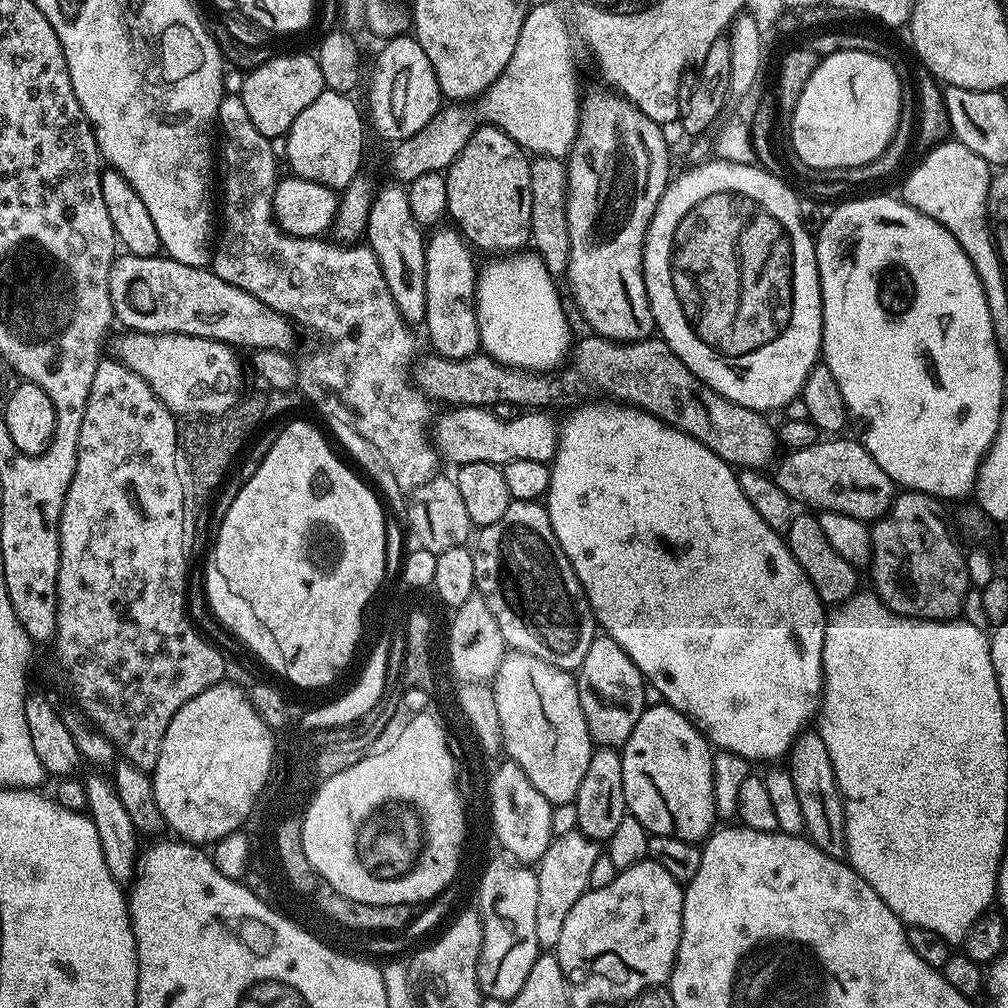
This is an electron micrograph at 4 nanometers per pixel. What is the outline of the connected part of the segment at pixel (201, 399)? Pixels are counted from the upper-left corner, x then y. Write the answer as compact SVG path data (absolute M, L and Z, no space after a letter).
M129 331L124 340L122 362L134 370L154 390L154 394L173 414L191 417L199 414L204 418L219 416L235 406L240 392L240 364L236 361L237 353L220 340L198 338L190 334L177 332L134 332Z

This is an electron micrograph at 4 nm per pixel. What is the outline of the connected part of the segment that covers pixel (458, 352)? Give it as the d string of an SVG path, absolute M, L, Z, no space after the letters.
M437 227L433 236L427 237L426 250L426 314L423 327L428 328L428 340L433 344L435 355L444 356L448 360L461 360L467 356L477 355L481 351L480 327L476 321L476 282L478 264L472 261L473 249L455 227Z

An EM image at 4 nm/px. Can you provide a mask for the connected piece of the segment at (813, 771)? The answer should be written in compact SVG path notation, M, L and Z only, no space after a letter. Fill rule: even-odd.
M806 730L797 737L792 745L791 760L792 765L787 765L786 770L794 778L798 803L802 805L807 839L816 844L818 850L837 858L843 857L848 850L844 795L838 790L838 782L834 778L834 766L830 762L826 742L822 742L819 731Z

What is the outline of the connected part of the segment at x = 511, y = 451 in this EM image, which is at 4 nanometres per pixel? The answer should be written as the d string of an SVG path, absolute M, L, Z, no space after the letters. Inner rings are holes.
M458 406L451 412L453 413L440 424L441 441L439 440L439 443L452 466L470 462L490 462L503 466L518 458L548 464L556 459L561 429L548 417L547 411L524 410L508 420L498 418L495 411L488 408ZM442 443L444 443L444 448Z

